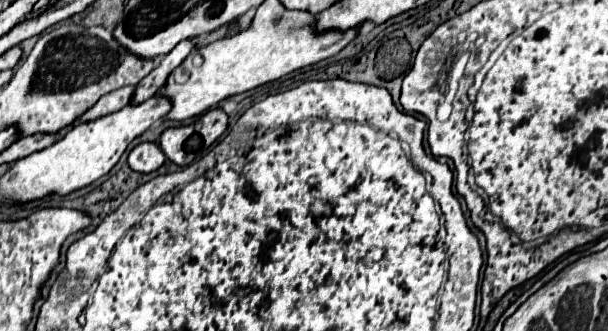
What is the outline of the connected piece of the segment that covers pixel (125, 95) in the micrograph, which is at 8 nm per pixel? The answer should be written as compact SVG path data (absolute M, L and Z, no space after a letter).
M125 86L125 88L119 88L107 96L103 96L91 110L87 110L75 124L81 124L81 122L89 122L89 120L95 120L95 118L101 118L105 114L111 114L111 112L117 112L121 108L125 108L129 102L131 102L131 94L133 94L133 86Z

